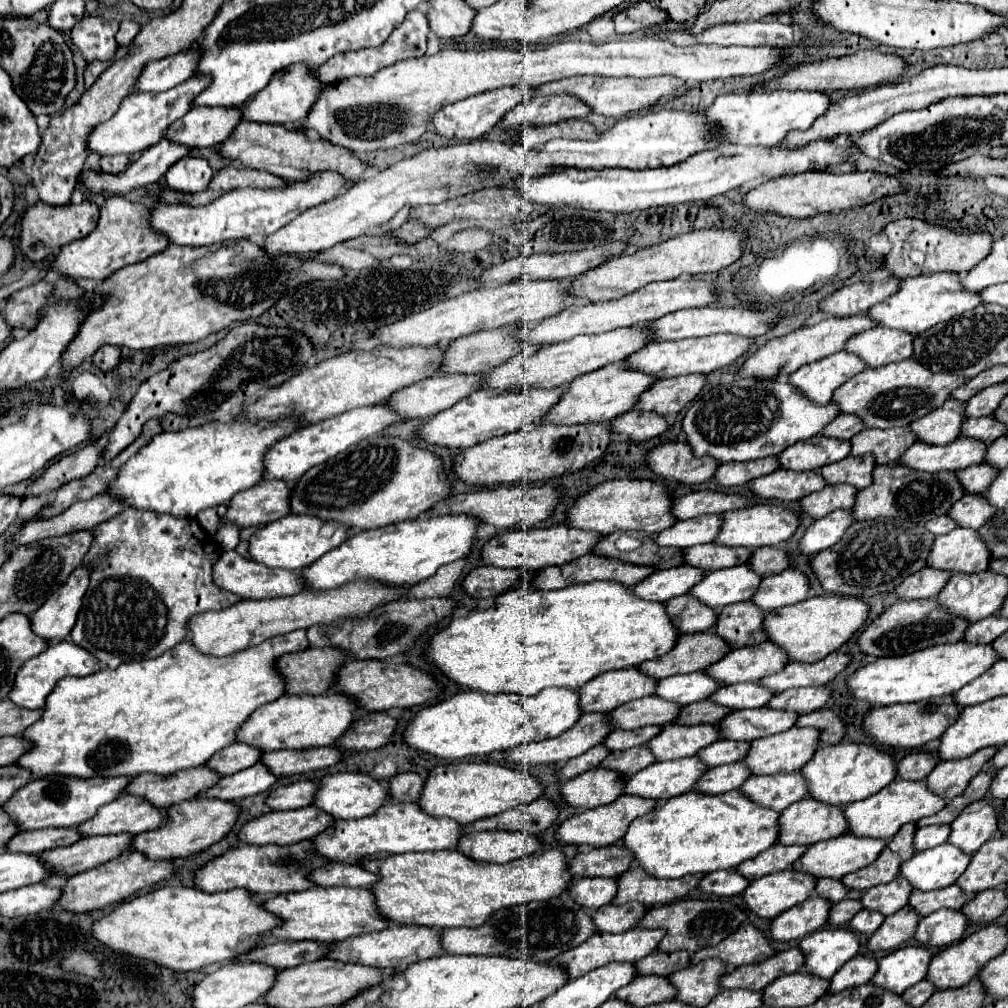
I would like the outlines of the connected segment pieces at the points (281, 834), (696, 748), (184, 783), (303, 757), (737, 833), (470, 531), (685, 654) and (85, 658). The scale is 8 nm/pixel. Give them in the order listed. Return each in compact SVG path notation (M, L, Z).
M298 808L284 812L270 812L260 818L246 822L238 834L242 842L264 846L264 844L294 844L306 838L322 834L332 826L334 818L320 808Z
M670 724L654 740L648 742L658 760L674 760L696 756L700 750L720 740L718 724Z
M208 766L178 770L170 776L142 774L130 782L130 788L126 792L144 796L154 806L166 808L166 806L196 798L198 794L216 786L220 782L220 778L222 776L218 772L212 772L212 768L208 768Z
M332 744L332 746L322 746L322 748L302 748L302 750L274 750L274 752L264 752L262 764L270 768L276 776L292 776L300 772L310 772L318 768L328 768L334 766L342 760L342 750Z
M738 790L726 794L686 792L674 796L654 812L636 818L622 844L634 852L634 860L650 876L682 878L686 874L708 874L736 868L776 844L780 834L778 812L764 808Z
M464 514L424 516L414 520L402 520L398 524L382 526L376 530L362 530L350 536L342 546L326 552L316 564L302 570L304 582L310 590L338 588L350 580L380 580L394 586L414 586L430 576L444 564L468 556L476 542L476 530L480 520Z
M714 632L684 634L670 654L660 656L660 660L648 660L638 668L640 672L660 680L676 674L706 670L716 660L724 658L730 650L732 648L726 644L726 640L722 640Z
M52 642L48 646L48 650L44 650L42 654L30 658L18 672L18 680L14 682L14 688L10 692L10 700L18 706L24 708L44 708L46 696L54 690L54 686L58 684L58 680L66 678L66 676L90 676L94 672L100 670L100 662L96 656L92 656L90 652L86 652L84 648L72 644L72 642Z

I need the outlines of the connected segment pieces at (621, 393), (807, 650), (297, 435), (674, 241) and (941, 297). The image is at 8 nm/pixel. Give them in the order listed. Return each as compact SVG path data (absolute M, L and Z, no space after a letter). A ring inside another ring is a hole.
M624 360L604 366L602 370L588 372L586 376L580 376L572 384L568 384L566 392L562 394L562 400L552 408L552 412L542 420L544 424L584 424L584 422L598 422L598 424L610 424L624 412L632 410L640 394L646 392L652 384L658 382L658 376L632 370Z
M816 596L792 606L778 608L776 612L768 612L764 628L774 644L782 644L782 648L790 652L790 660L818 662L828 654L836 652L842 644L846 644L864 626L868 614L870 606L860 598Z
M382 402L382 404L354 408L354 410L342 412L334 418L322 420L318 424L310 424L310 426L294 432L294 436L288 436L286 440L280 440L278 444L274 444L274 448L270 450L270 456L266 458L266 478L264 480L284 478L284 480L294 482L302 474L306 474L310 468L326 462L328 458L334 458L336 454L344 452L358 440L364 440L372 434L380 434L384 428L400 424L400 422L404 422L404 418L398 416L398 412L390 404Z
M722 228L692 230L688 234L670 238L666 242L652 244L634 254L618 256L602 264L602 268L594 268L594 272L586 272L584 276L574 280L572 296L588 298L592 302L602 302L610 298L620 298L626 292L636 292L638 288L650 282L674 280L686 274L696 276L704 272L720 272L722 268L734 264L744 254L744 240L746 240L746 234L738 230L722 230Z
M936 272L936 274L924 274L924 276L916 276L916 278L906 278L902 282L900 292L896 292L894 296L886 298L880 304L876 304L874 308L870 308L868 314L874 320L878 320L880 326L906 330L906 332L918 336L924 330L932 328L934 324L950 320L950 318L954 318L954 316L958 316L958 314L962 314L966 310L974 310L980 304L982 304L982 298L980 298L978 292L970 292L970 290L962 288L960 274Z

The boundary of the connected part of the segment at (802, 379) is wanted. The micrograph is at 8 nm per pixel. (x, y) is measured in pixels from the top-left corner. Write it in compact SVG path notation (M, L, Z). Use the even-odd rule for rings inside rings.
M838 352L818 362L806 364L790 374L790 384L806 392L816 404L828 404L834 390L866 370L866 362L852 352Z

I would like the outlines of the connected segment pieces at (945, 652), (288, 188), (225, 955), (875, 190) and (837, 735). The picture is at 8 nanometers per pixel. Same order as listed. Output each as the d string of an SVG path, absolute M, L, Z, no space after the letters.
M938 644L906 656L888 656L864 664L850 680L848 686L852 694L860 700L868 700L874 706L888 706L898 702L920 702L928 698L950 696L962 686L984 674L992 664L1000 660L992 644Z
M314 172L308 180L302 182L286 182L284 188L236 188L226 192L224 196L216 198L206 206L188 206L188 204L156 204L150 224L168 236L172 244L180 246L210 246L224 240L240 240L248 236L268 236L292 222L300 212L306 208L318 206L322 202L332 200L342 190L350 188L352 184L338 172Z
M166 886L118 904L94 924L94 938L112 950L154 960L172 970L200 970L254 950L262 934L278 924L282 920L256 902L246 888L208 894L198 888Z
M854 170L848 174L828 174L828 172L806 172L796 176L782 176L778 180L766 182L744 194L744 202L750 210L770 210L782 216L808 218L824 212L842 212L856 206L866 206L884 196L900 194L904 188L894 176L876 170Z
M822 708L822 710L816 710L816 712L810 712L810 714L802 714L798 718L798 724L796 726L812 726L812 728L818 728L822 734L820 734L820 740L822 744L838 744L842 742L842 738L846 736L846 726L844 726L844 720L838 718L832 710L828 708Z

